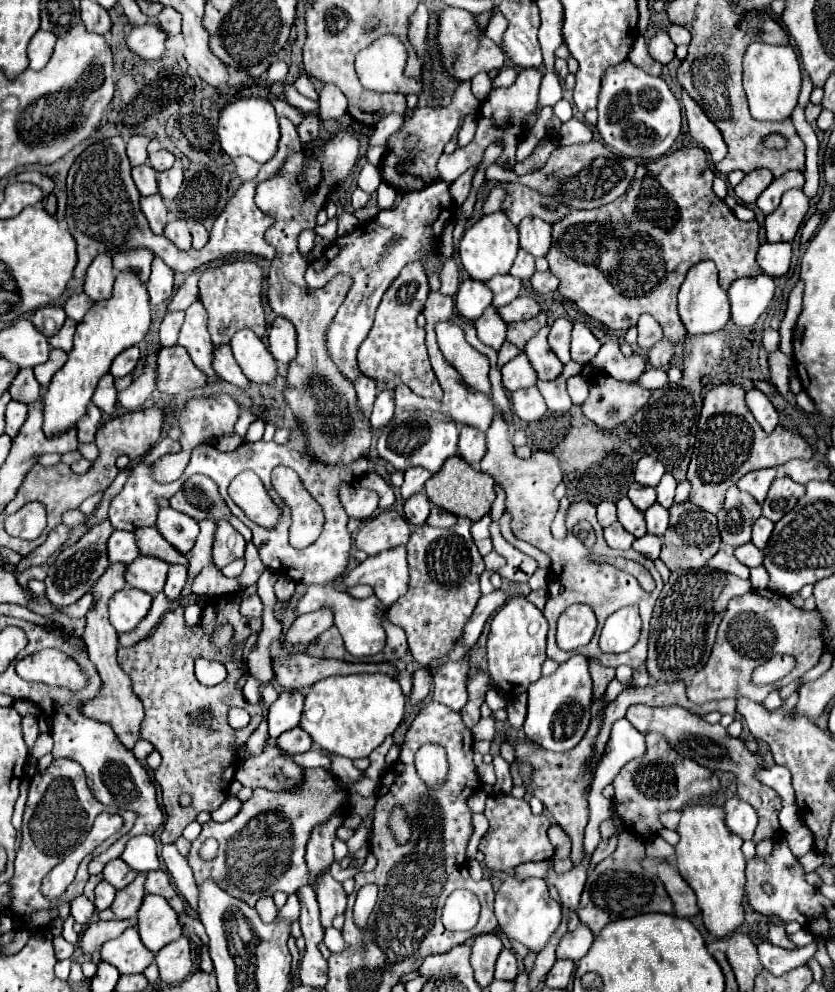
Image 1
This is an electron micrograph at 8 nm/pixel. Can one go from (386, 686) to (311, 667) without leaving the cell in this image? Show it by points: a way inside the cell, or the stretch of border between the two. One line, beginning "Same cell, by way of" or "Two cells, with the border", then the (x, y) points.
Two cells, with the border (307, 691), (317, 682), (333, 676), (381, 673), (398, 679)

